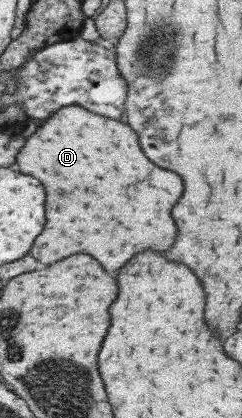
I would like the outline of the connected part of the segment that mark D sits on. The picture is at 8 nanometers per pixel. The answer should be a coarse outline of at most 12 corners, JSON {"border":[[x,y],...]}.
{"border":[[56,111],[17,163],[47,187],[31,255],[119,271],[167,251],[185,185],[127,123]]}

